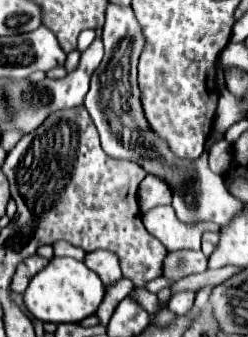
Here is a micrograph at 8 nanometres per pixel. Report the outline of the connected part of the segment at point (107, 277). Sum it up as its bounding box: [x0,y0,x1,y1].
[85,249,122,285]

